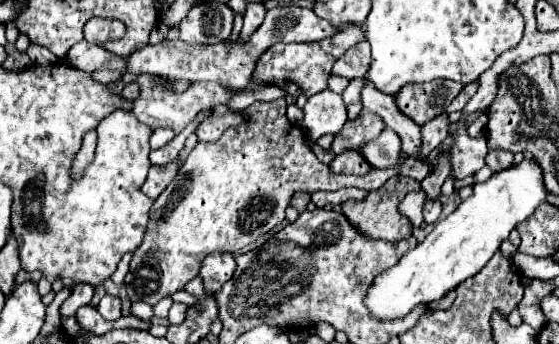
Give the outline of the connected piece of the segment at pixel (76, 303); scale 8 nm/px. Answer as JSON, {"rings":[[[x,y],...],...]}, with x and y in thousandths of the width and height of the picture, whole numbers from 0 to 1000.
{"rings":[[[141,823],[134,828],[134,840],[127,846],[127,858],[120,863],[120,875],[109,887],[109,916],[134,916],[138,898],[145,887],[159,887],[163,869],[166,869],[166,852],[170,852],[170,834],[163,834],[159,823]]]}

